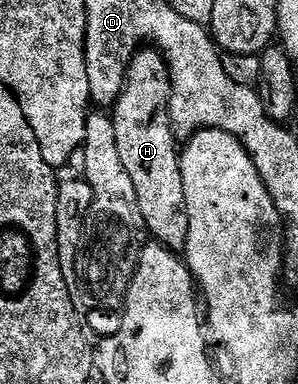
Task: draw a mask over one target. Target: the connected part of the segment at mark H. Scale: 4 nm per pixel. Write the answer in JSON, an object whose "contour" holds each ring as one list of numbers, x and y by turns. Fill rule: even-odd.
{"contour":[[142,49,133,57,129,72,125,75,125,88,111,108,111,118,115,129,115,145,123,161,123,169,131,173,135,185,137,204,145,222,146,232,156,242,162,243,171,251,184,252,189,233,187,205,183,197,183,173,181,172,181,152,179,140,173,134,173,122,169,116,169,98,173,92,173,76,165,56,156,49]]}

